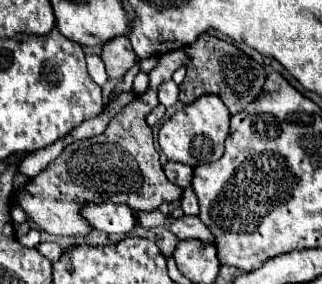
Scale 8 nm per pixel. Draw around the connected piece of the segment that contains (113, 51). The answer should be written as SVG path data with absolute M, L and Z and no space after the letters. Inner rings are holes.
M116 36L114 40L108 40L102 48L102 60L106 64L106 72L110 80L120 80L136 62L136 54L130 46L130 40L126 36Z

